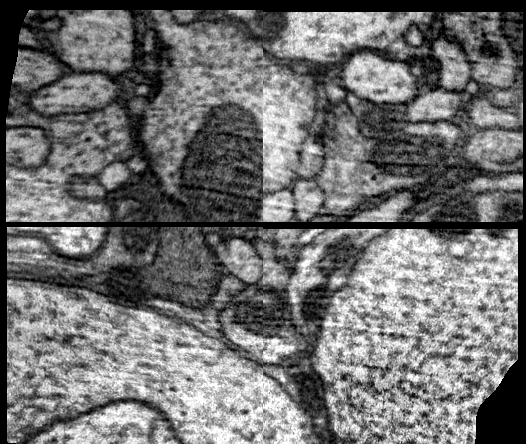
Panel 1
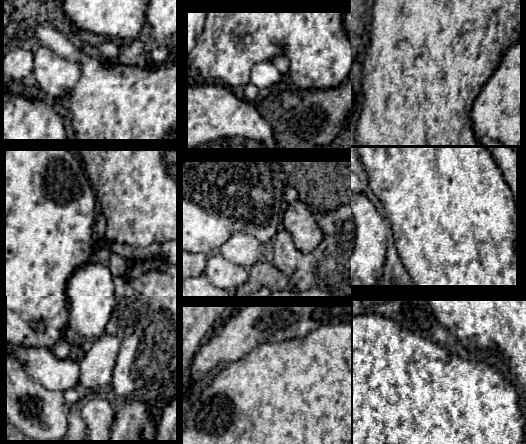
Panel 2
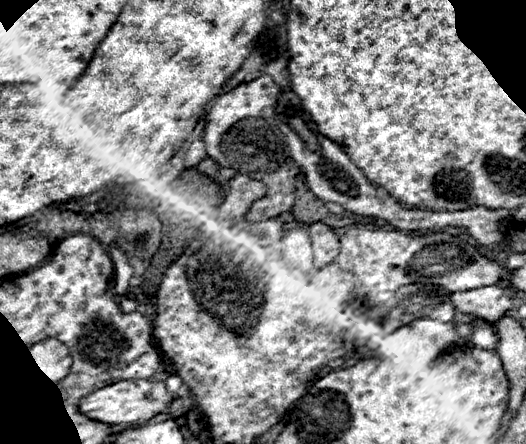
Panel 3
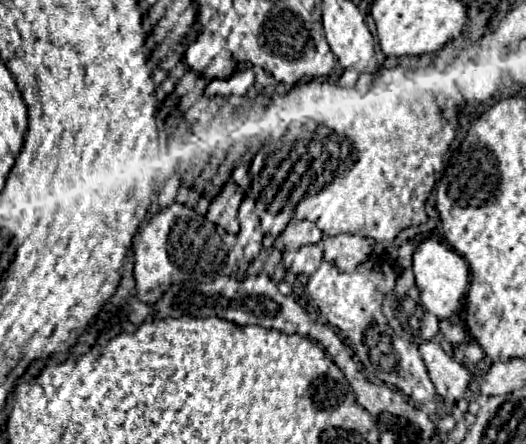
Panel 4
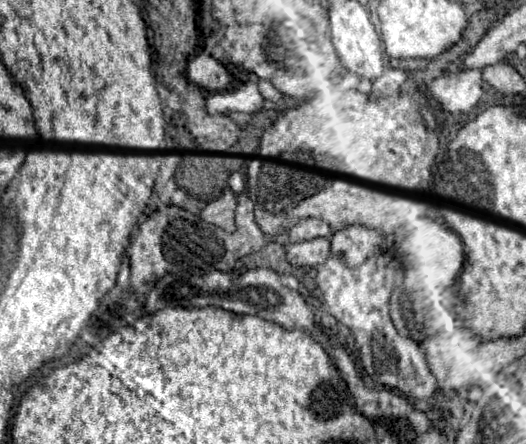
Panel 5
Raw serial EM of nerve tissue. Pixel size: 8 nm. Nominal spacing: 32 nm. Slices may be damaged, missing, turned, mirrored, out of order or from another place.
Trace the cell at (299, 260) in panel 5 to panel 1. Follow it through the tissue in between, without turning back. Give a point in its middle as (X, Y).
(309, 199)

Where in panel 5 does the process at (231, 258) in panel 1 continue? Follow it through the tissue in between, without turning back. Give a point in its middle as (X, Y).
(221, 213)

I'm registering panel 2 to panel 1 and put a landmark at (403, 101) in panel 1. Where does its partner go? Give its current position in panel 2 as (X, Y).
(104, 327)

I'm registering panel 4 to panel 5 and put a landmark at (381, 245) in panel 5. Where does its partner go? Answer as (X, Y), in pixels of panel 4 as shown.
(372, 253)

